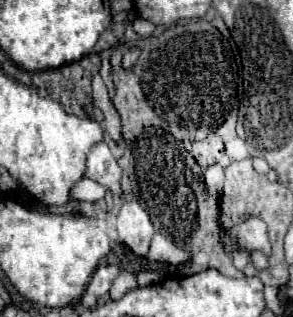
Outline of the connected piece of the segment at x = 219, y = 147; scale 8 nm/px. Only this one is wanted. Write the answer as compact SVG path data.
M211 132L205 140L193 142L191 154L195 156L197 164L203 166L203 168L215 164L215 162L223 156L223 142L221 142L221 136L215 134L215 132Z

